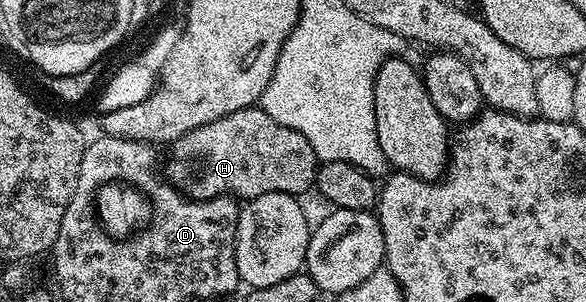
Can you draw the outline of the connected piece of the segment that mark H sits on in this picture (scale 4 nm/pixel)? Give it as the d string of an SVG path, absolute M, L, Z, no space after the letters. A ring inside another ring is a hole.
M254 104L246 110L231 112L211 124L203 124L194 130L188 130L183 136L174 138L168 147L169 155L164 155L164 181L181 191L186 198L204 200L232 196L237 200L258 198L264 194L291 194L301 196L305 189L314 185L317 177L319 159L314 154L311 144L295 128L271 120L260 105Z

